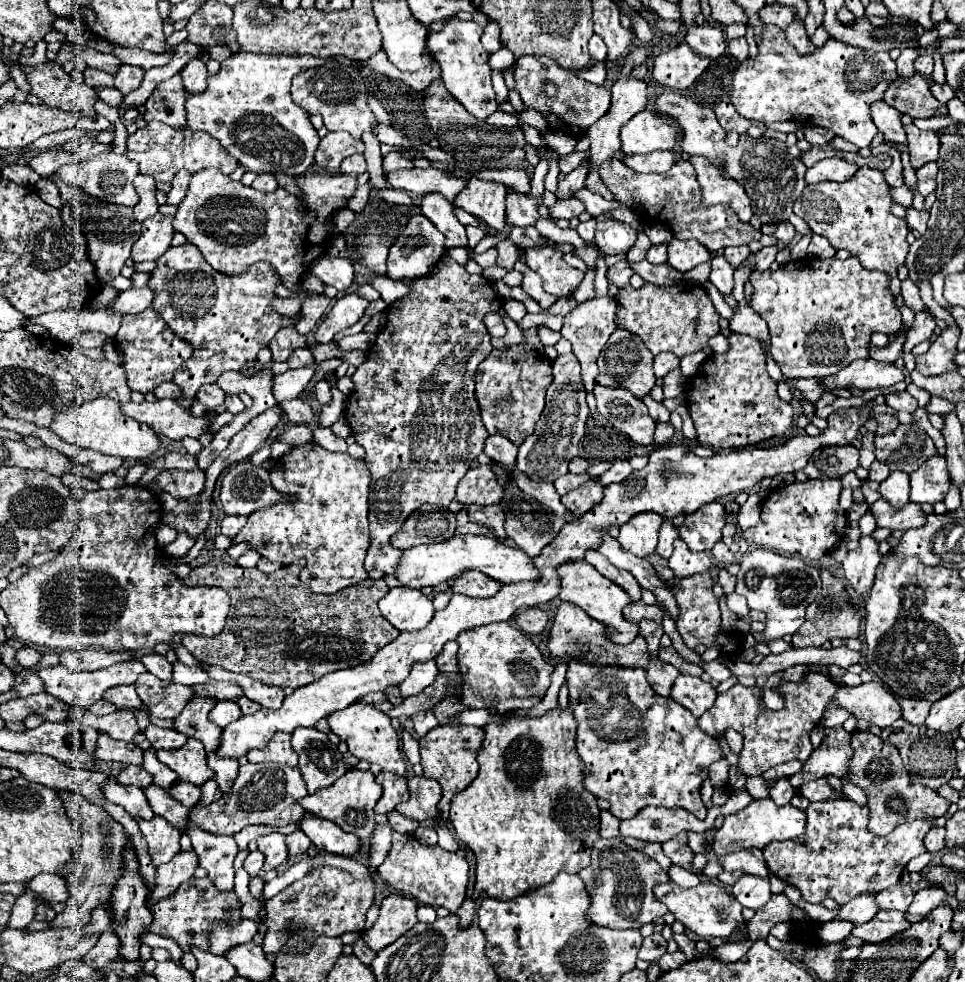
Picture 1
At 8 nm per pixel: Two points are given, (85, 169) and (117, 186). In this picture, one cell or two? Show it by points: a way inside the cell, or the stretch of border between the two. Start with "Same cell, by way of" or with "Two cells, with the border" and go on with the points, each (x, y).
Same cell, by way of (104, 170)

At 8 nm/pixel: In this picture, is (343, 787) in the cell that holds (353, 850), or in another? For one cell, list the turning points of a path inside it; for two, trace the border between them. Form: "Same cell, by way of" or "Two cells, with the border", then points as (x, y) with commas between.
Two cells, with the border (307, 813), (318, 818), (324, 818), (324, 820), (330, 820), (330, 822), (337, 824), (344, 832), (355, 834), (361, 839)

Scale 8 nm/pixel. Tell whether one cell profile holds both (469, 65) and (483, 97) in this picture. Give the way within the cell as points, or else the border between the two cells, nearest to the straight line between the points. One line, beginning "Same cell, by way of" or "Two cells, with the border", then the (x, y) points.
Same cell, by way of (474, 82)

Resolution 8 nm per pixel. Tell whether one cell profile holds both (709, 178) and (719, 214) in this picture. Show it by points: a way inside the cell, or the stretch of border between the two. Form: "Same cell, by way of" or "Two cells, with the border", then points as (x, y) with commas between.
Two cells, with the border (689, 161), (696, 171), (701, 190), (702, 206), (728, 205), (742, 222), (749, 223)

